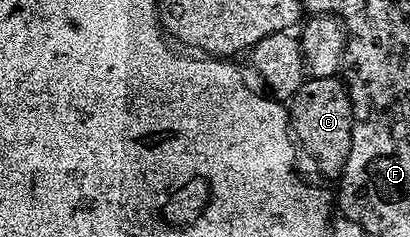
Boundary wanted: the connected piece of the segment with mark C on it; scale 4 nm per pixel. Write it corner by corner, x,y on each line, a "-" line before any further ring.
308,76
301,88
289,98
289,124
296,142
311,152
316,167
325,176
332,179
343,176
349,147
353,147
355,112
346,84
338,76

